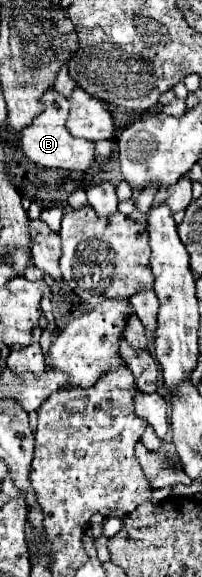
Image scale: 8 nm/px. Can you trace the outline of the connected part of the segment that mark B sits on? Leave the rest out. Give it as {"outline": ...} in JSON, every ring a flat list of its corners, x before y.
{"outline":[[47,91,43,95,43,103,45,103,45,111,35,117,35,121,23,129,21,133,21,147,25,151,25,155,47,169,69,169,69,171,85,171,93,165,95,161,95,143,87,141,87,139,77,139,73,137,67,127,65,127,65,119,69,117,69,99,59,95,57,91]]}

